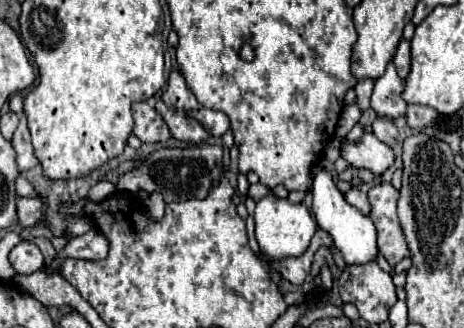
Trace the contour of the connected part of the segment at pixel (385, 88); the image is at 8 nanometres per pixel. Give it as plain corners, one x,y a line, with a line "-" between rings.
390,62
384,76
374,82
374,92
370,106
380,118
400,118
406,114
406,102
402,100
402,88
404,82
398,78
394,64

